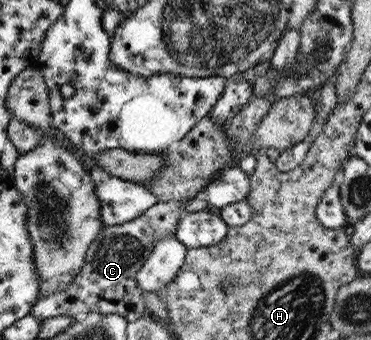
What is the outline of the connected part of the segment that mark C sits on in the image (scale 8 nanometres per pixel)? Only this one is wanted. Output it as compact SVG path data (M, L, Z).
M190 197L166 202L158 201L153 207L144 211L141 216L132 221L103 228L87 250L85 263L81 271L73 278L73 281L66 288L37 299L36 304L31 308L30 314L44 320L57 316L77 318L79 315L84 316L89 312L116 313L122 315L128 322L149 314L145 307L145 300L143 300L144 292L139 290L136 282L136 272L143 265L145 258L151 253L158 241L161 241L164 237L176 235L177 221L185 213L183 205L189 200Z

